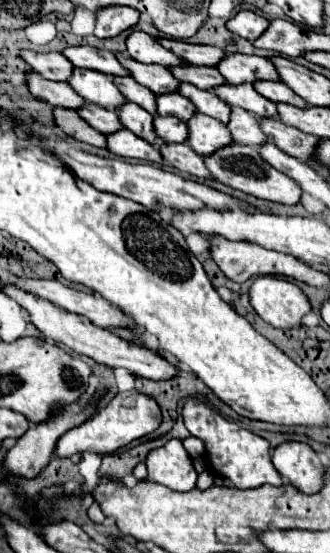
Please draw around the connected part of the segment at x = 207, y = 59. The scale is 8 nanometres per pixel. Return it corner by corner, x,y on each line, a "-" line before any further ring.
156,37
158,43
162,43
162,47
168,47
168,51
172,51
174,55
182,57
188,63
194,65
216,65
222,57
224,51
218,47
210,47
210,45
194,45
188,41
180,41
180,39
168,39
168,37

